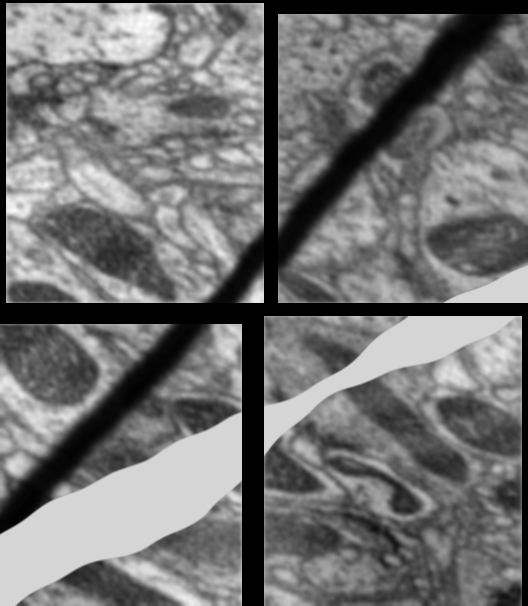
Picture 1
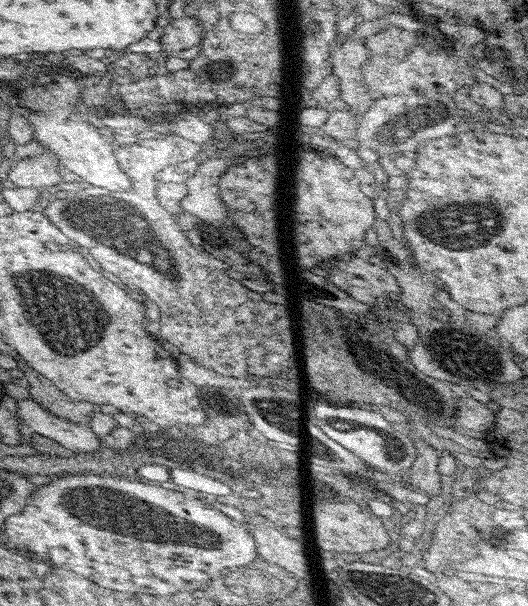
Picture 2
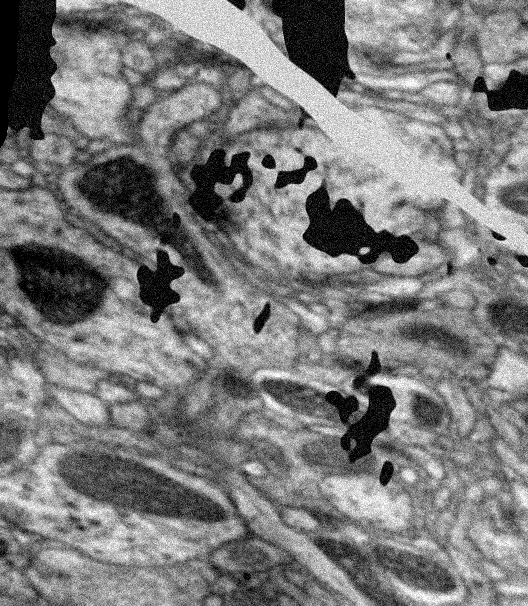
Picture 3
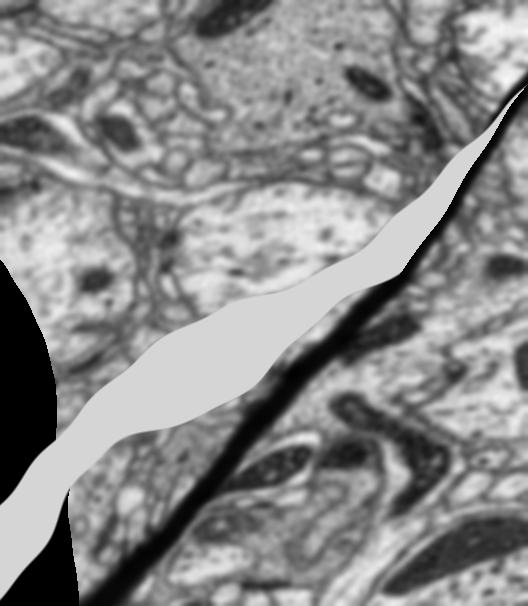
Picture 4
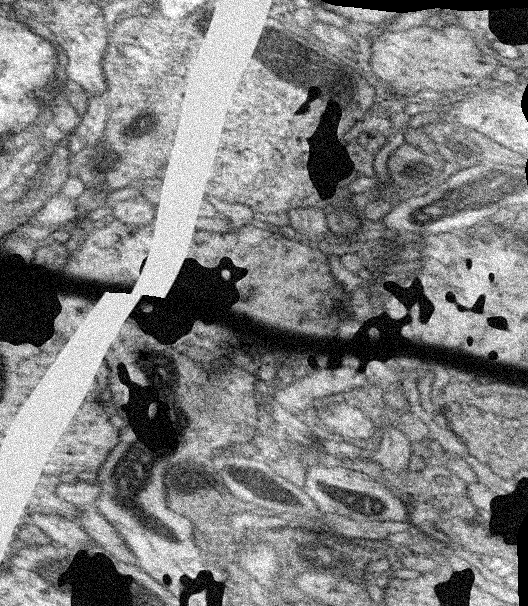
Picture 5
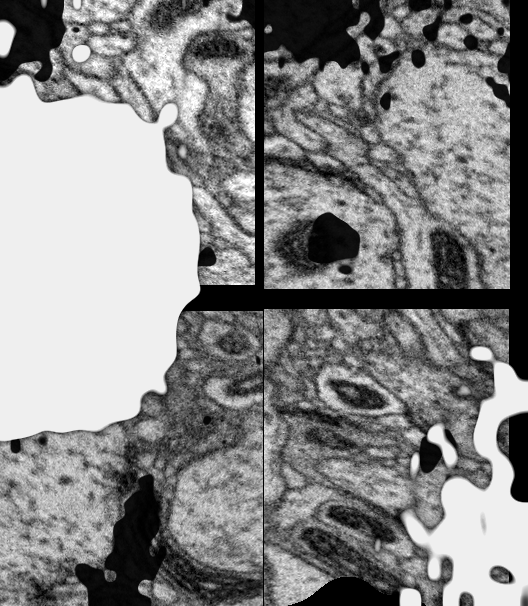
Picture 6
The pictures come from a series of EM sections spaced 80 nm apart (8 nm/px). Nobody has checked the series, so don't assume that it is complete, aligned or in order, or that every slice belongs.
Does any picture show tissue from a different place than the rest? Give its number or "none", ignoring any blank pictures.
none

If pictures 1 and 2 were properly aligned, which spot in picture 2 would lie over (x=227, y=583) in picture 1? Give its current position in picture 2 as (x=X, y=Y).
(x=263, y=509)

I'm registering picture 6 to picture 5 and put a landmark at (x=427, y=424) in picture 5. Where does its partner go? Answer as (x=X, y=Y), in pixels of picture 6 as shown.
(x=445, y=338)

